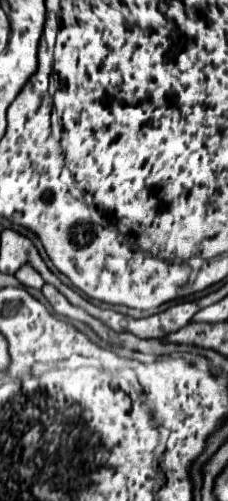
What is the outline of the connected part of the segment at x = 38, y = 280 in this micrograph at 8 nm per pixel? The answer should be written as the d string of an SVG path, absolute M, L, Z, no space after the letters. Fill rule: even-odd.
M24 264L18 272L16 272L16 278L22 282L22 286L26 286L26 288L36 288L36 290L40 290L42 286L44 286L44 280L42 280L42 276L30 266L30 264Z

